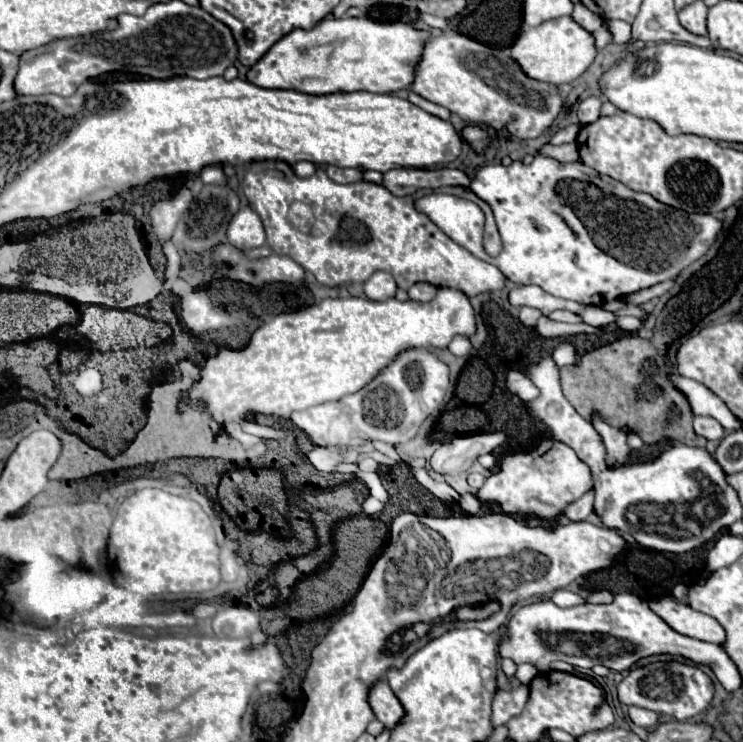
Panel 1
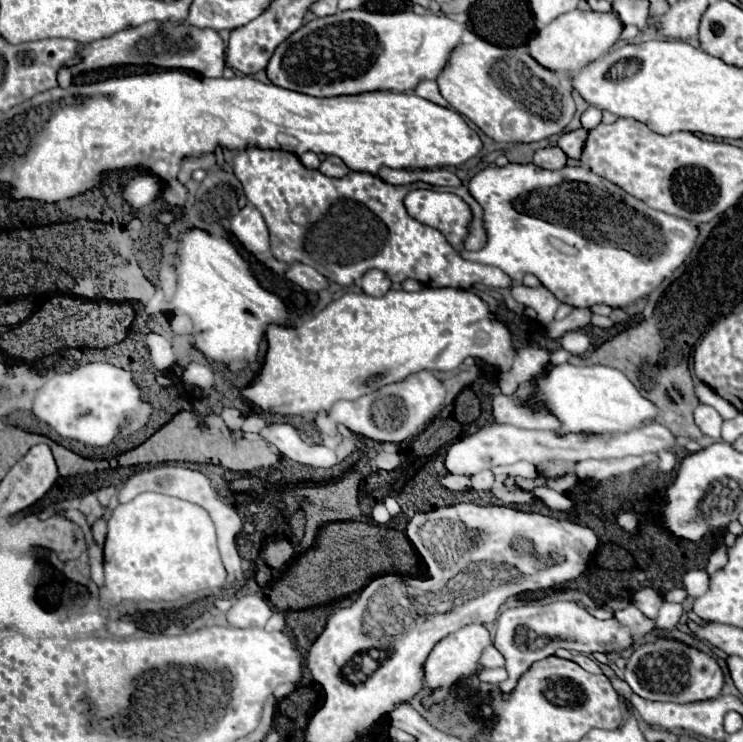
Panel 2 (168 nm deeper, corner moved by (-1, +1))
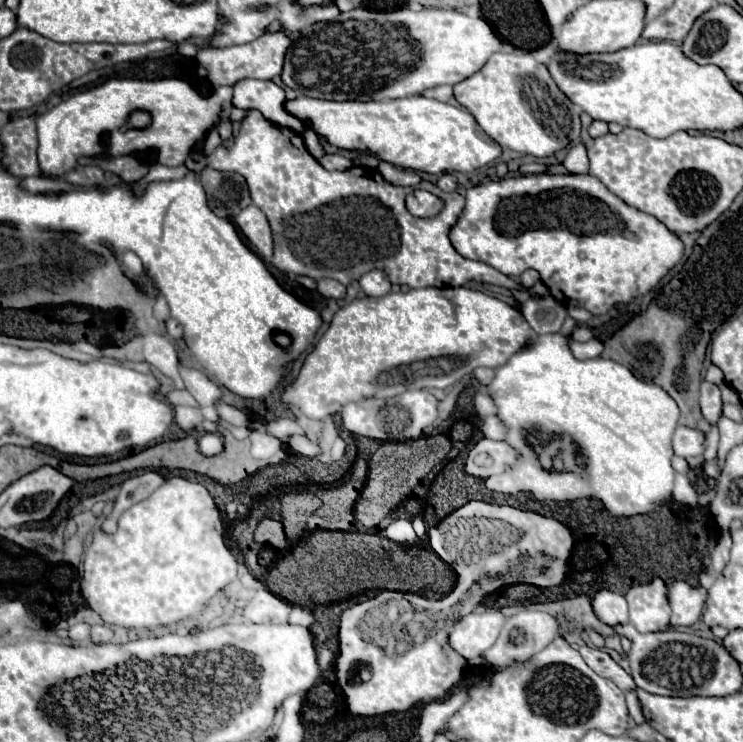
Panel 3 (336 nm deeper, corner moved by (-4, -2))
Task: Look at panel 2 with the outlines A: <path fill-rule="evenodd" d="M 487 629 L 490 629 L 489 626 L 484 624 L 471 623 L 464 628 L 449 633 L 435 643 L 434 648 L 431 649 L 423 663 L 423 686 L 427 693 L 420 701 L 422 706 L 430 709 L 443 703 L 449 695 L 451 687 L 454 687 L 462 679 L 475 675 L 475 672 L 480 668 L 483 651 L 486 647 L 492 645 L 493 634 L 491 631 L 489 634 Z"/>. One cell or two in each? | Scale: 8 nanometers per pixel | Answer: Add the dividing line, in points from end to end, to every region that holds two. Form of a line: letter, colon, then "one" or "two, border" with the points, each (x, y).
A: one

